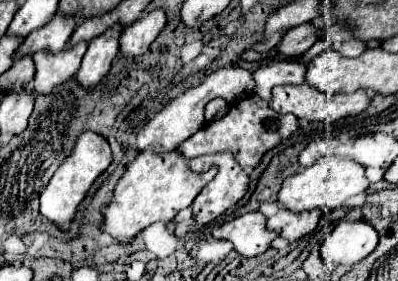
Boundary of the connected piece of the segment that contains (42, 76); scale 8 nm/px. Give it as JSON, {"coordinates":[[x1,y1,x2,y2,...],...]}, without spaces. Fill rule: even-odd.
{"coordinates":[[77,43,71,49,63,49,57,55,33,55,35,61,35,77,31,83,33,97,49,95,55,87,63,85,81,67,81,57,85,55,87,45]]}

